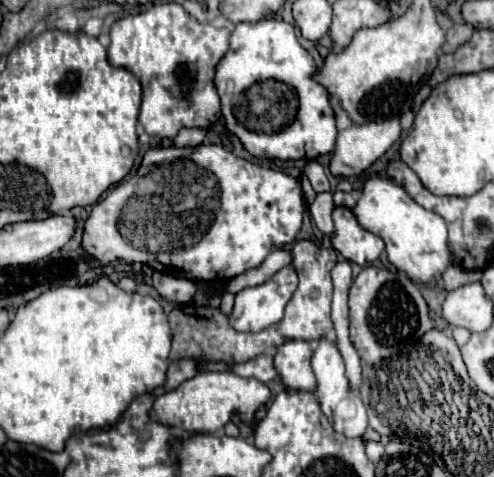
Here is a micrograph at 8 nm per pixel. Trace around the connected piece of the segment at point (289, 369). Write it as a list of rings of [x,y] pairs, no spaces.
[[[304,340],[284,342],[284,346],[276,348],[274,368],[288,390],[308,390],[316,388],[316,376],[310,368],[312,348]]]

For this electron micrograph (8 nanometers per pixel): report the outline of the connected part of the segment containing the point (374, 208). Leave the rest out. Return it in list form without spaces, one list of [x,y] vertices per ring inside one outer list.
[[[368,178],[352,212],[356,214],[356,220],[360,222],[360,226],[364,226],[364,230],[384,240],[390,264],[406,272],[412,280],[434,280],[444,272],[446,266],[452,264],[452,254],[446,246],[448,236],[444,218],[430,210],[424,210],[410,198],[410,194],[402,186],[394,184],[390,178]]]

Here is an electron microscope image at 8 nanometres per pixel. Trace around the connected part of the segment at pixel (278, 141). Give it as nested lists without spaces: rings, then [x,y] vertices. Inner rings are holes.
[[[260,20],[254,24],[242,22],[234,28],[230,36],[230,50],[226,56],[216,64],[214,86],[218,90],[222,102],[222,116],[226,128],[240,138],[244,148],[258,158],[278,158],[278,160],[316,160],[318,156],[330,154],[336,146],[336,116],[330,104],[328,90],[314,80],[318,68],[314,58],[300,46],[296,40],[294,28],[284,20]],[[269,79],[288,82],[298,92],[299,109],[296,120],[288,130],[278,134],[252,134],[244,130],[232,118],[230,100],[240,90],[246,90],[254,83],[264,82]]]

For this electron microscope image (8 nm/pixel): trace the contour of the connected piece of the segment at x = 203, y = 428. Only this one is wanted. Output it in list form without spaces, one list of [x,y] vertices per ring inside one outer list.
[[[200,372],[190,380],[184,380],[176,390],[170,390],[154,400],[150,418],[164,426],[190,430],[190,432],[216,432],[232,416],[238,416],[248,424],[254,412],[270,400],[270,390],[256,378],[242,378],[234,372]]]

